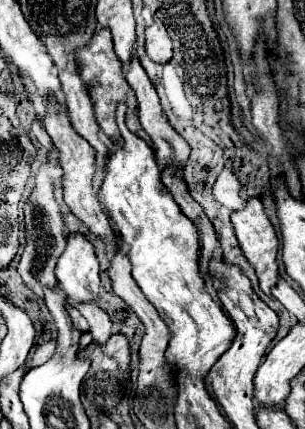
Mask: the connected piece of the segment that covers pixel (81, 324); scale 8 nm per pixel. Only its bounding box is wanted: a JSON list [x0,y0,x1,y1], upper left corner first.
[65,304,89,332]

